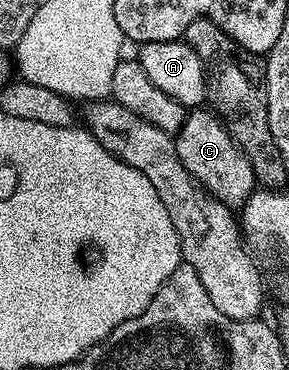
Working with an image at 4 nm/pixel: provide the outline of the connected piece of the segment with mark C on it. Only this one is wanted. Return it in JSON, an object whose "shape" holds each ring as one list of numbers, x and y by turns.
{"shape":[[195,109,188,114,181,129,174,132,173,138,177,157,181,157,181,165,189,169,189,173,199,182,200,187,204,187,224,206,232,209,242,208,244,201,256,190,257,180,253,165,249,165,249,157,245,157,243,150,228,133,226,123,210,109]]}

